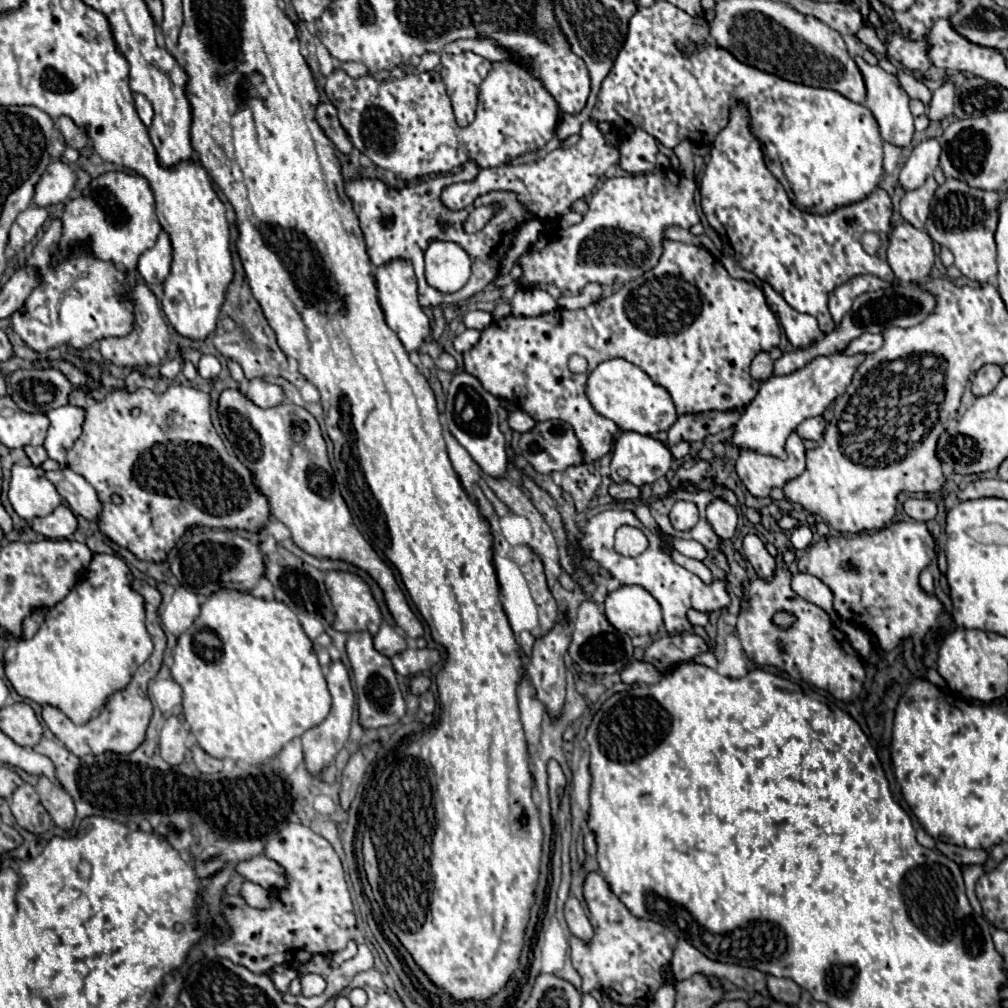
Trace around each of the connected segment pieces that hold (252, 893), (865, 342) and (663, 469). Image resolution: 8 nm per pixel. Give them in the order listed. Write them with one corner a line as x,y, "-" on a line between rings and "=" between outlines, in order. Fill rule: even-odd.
244,882
242,896
248,902
248,906
252,906
252,908
268,908
268,904
270,904
270,892
254,882
=
864,334
864,336
860,336
860,338
856,338
856,340
852,340
848,344
846,354
858,354
858,352
870,354
870,352
876,352
882,346
882,342
884,342
882,334
=
622,432
612,448
610,476
614,482
652,484
670,470
672,454
660,440
638,432

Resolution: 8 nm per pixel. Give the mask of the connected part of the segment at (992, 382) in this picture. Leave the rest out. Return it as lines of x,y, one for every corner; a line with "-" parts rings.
984,364
978,372
976,372
976,378
972,382
972,392
976,396
984,396
984,394
990,394
996,384
1000,382
1000,378
1004,376
1002,372
1002,366
998,364

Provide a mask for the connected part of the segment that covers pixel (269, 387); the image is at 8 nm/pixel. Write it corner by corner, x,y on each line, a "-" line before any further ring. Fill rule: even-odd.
256,378
250,382
246,396
260,408
272,408
284,402
284,390
278,384
268,382
266,378

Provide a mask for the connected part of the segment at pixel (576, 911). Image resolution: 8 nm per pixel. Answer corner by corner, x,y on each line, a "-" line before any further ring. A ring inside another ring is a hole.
570,894
570,898
566,900
566,906
564,906
564,916
566,916
566,922
568,922
568,928
574,936
578,936
580,940
588,942
592,936
594,936
594,930
588,922
588,916
586,912
582,910
580,902
574,898
574,894

